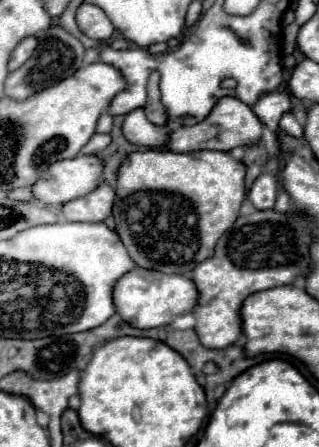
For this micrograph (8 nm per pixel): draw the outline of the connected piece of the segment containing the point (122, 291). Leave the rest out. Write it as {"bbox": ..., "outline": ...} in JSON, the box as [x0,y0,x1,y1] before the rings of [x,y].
{"bbox":[112,267,196,329],"outline":[[[134,267],[128,275],[122,275],[112,287],[112,303],[118,315],[136,329],[152,329],[162,327],[172,321],[174,315],[190,313],[196,307],[196,285],[192,279],[182,275],[164,275],[160,271],[148,271],[142,267]]]}

